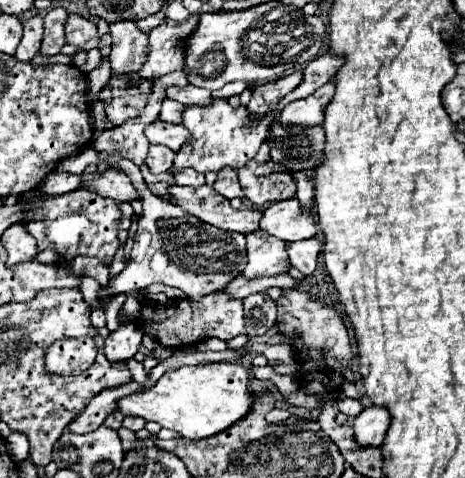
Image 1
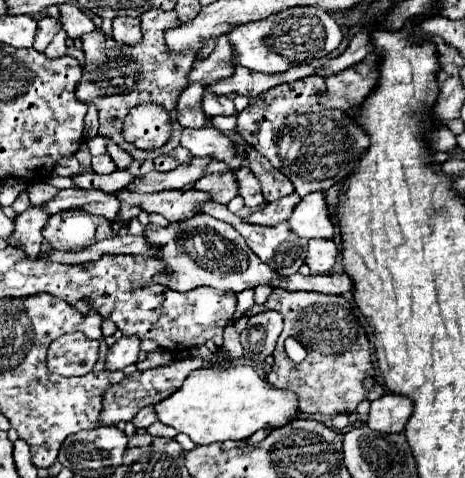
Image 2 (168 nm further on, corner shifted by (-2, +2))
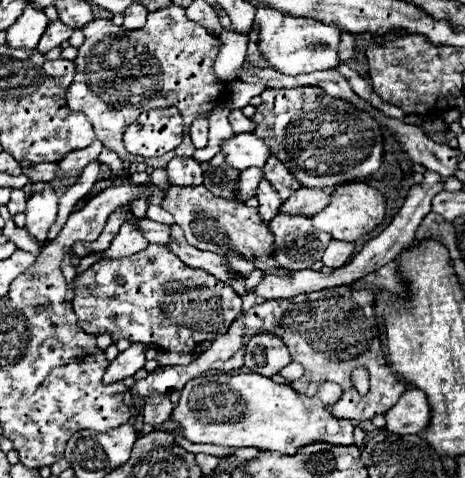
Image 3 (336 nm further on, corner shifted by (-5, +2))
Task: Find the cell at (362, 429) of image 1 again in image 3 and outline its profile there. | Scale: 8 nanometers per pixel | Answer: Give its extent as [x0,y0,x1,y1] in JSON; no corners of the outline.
[385,388,431,434]

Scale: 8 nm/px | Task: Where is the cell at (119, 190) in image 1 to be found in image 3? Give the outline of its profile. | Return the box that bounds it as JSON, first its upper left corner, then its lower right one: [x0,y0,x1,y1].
[163,186,291,276]

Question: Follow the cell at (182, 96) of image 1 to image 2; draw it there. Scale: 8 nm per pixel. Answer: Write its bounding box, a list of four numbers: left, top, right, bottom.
[202,88,236,116]

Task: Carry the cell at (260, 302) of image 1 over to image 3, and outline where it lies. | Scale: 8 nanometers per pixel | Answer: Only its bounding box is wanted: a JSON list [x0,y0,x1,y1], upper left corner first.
[245,334,291,376]

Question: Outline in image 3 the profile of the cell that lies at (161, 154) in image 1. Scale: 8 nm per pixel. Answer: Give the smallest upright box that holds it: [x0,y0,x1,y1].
[167,158,203,186]

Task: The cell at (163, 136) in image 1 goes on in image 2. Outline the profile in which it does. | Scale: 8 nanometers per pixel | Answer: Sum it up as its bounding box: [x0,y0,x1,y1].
[180,128,244,168]

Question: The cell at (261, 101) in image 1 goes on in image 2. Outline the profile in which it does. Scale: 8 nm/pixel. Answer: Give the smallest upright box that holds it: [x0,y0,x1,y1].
[236,76,370,196]

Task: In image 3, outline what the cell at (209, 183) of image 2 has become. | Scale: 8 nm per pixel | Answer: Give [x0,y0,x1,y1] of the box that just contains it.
[239,168,263,200]

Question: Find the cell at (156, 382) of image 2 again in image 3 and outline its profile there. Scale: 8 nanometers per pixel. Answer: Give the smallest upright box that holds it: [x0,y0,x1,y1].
[131,286,407,420]

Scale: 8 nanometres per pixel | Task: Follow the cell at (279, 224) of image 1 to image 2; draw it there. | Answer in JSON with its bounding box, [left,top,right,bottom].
[288,192,334,238]

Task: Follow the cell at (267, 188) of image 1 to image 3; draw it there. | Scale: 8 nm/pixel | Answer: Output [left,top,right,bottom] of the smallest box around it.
[263,156,301,200]

